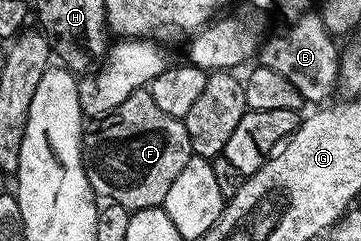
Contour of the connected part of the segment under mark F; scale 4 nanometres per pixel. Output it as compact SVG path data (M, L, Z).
M149 88L138 89L132 95L128 95L128 99L120 103L120 107L87 124L82 135L82 162L86 168L90 188L99 198L106 197L102 199L131 211L161 207L168 190L172 188L172 182L176 180L176 175L184 171L188 159L192 156L192 139L188 139L185 120L160 111Z

